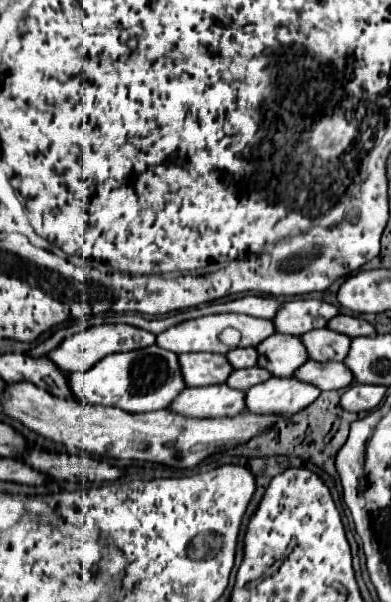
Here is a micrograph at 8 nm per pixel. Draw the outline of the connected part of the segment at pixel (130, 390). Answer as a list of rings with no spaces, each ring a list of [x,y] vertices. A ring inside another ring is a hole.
[[[153,344],[131,352],[109,354],[87,372],[71,372],[69,388],[87,404],[115,406],[125,412],[151,412],[169,406],[169,400],[173,400],[173,396],[177,396],[185,384],[181,380],[177,354],[165,352]]]

